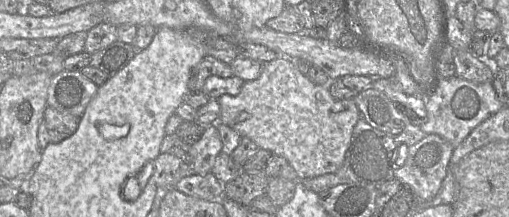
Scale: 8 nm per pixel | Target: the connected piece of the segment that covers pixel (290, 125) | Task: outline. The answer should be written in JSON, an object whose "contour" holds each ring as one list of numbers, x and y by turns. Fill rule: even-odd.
{"contour":[[285,56,264,63,259,77,244,82,237,95,222,95,217,100,220,105,218,123,251,139,258,148,285,158,299,179,340,169,353,129,361,117,354,99,333,98,327,86,312,83,297,69,294,61]]}

